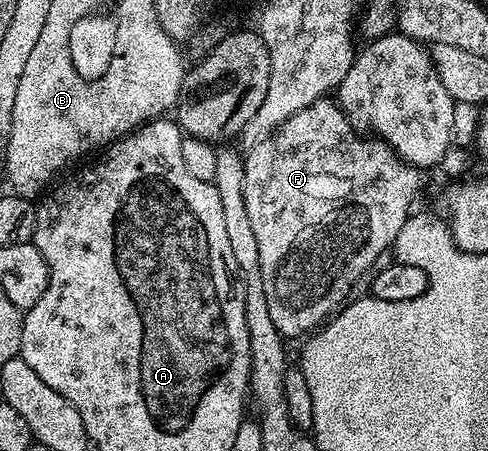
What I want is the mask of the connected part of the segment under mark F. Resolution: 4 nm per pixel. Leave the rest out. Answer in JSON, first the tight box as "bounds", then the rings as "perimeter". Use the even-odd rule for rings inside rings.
{"bounds":[244,99,421,339],"perimeter":[[[321,99],[310,103],[308,107],[294,115],[290,115],[290,119],[286,119],[277,129],[266,134],[261,141],[251,145],[244,157],[246,215],[250,217],[250,228],[254,231],[254,239],[258,241],[262,283],[266,287],[266,307],[270,307],[270,319],[274,319],[274,327],[285,338],[291,339],[291,337],[298,336],[299,333],[307,334],[309,331],[315,330],[329,314],[339,310],[345,304],[346,298],[349,296],[347,293],[355,287],[356,280],[364,272],[367,274],[377,264],[375,261],[388,248],[391,250],[395,246],[398,231],[402,231],[402,223],[408,221],[413,212],[412,204],[415,203],[416,196],[420,193],[421,170],[417,166],[410,165],[407,161],[401,161],[387,141],[379,139],[363,141],[362,138],[356,136],[360,135],[347,115],[340,109],[339,104],[332,99]]]}

